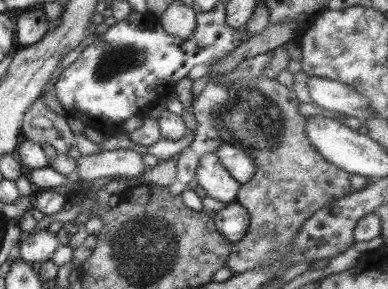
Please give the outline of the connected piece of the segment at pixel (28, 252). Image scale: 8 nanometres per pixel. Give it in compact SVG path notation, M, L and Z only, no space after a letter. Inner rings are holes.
M45 228L28 235L19 245L19 258L33 267L46 262L59 245L56 234Z

